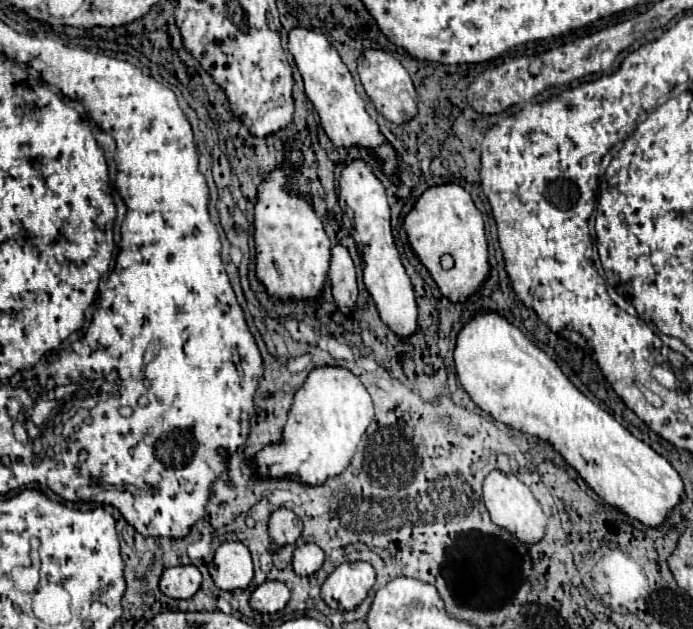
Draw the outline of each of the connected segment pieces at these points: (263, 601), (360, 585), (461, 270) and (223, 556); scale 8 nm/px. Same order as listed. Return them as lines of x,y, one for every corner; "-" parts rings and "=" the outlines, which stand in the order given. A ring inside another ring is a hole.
265,581
251,593
251,609
259,613
281,611
291,597
291,591
281,581
=
365,561
339,565
321,585
321,599
335,611
355,609
375,583
375,571
=
455,183
429,187
423,195
419,195
413,209
407,213
403,229
413,255
425,265
447,299
465,301
489,275
483,215
463,187
-
443,253
449,253
455,259
455,267
449,271
443,271
439,265
439,257
=
225,541
217,547
209,573
219,589
235,591
249,587
253,579
253,561
249,549
239,541

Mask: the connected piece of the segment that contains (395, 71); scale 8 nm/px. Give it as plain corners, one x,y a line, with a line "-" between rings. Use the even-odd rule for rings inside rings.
369,49
363,53
363,57
359,59
357,63
357,73
359,73
359,79
365,87
365,93
369,95
369,99
373,101
375,109
391,123
405,123
409,119
413,119
417,115
417,105
415,105
415,99
417,99
417,93
413,89
413,83
411,83
411,77
409,73
405,71
405,67
389,53
381,51
381,49

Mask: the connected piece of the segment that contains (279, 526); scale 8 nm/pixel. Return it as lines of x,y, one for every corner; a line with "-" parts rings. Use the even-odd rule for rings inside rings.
279,507
271,513
269,519
269,535
277,545
287,545
287,543
295,543
301,535
301,521
299,517
287,509
287,507

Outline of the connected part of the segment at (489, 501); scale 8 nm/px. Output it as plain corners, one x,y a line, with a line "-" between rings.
491,471
483,481
483,501
491,515
491,519
499,525
511,531
519,541
523,543
537,543
545,535
547,517
543,515
541,505
533,497
531,489
523,485
515,475
503,473
503,471

